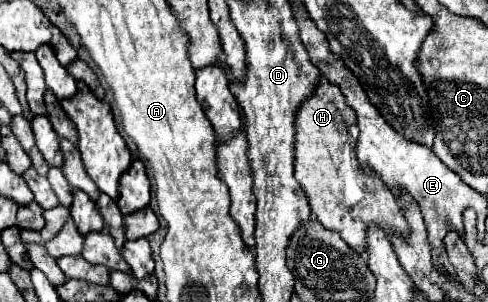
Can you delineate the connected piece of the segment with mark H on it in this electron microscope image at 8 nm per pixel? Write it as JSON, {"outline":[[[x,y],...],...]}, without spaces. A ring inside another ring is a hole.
{"outline":[[[320,75],[320,81],[316,85],[316,91],[312,97],[300,105],[296,111],[296,141],[294,141],[294,177],[300,183],[302,191],[308,197],[310,209],[316,215],[316,219],[332,231],[338,231],[340,237],[352,247],[352,249],[366,249],[366,229],[370,223],[380,225],[386,229],[386,233],[408,233],[408,223],[402,213],[400,201],[390,193],[390,189],[384,189],[384,183],[378,177],[372,177],[368,169],[364,169],[356,159],[356,141],[358,141],[358,127],[356,127],[356,113],[346,105],[346,99],[342,91],[332,85],[328,79]]]}

